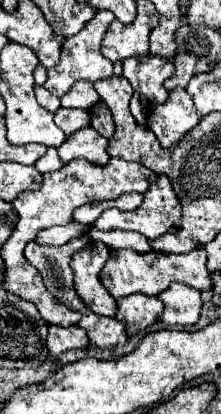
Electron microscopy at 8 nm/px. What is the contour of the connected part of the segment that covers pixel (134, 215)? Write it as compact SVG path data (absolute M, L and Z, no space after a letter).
M158 175L158 181L146 191L144 203L136 211L120 211L116 207L106 209L90 227L102 229L102 231L112 231L112 229L128 229L128 231L138 231L150 239L162 235L162 233L172 233L178 227L178 215L181 215L180 200L176 199L176 193L172 189L172 183L166 175Z

